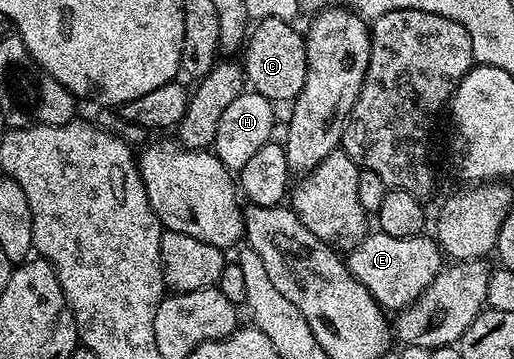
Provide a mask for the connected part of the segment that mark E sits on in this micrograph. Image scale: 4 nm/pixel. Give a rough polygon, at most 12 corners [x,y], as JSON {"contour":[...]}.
{"contour":[[372,230],[347,253],[381,308],[411,308],[442,267],[428,234]]}

